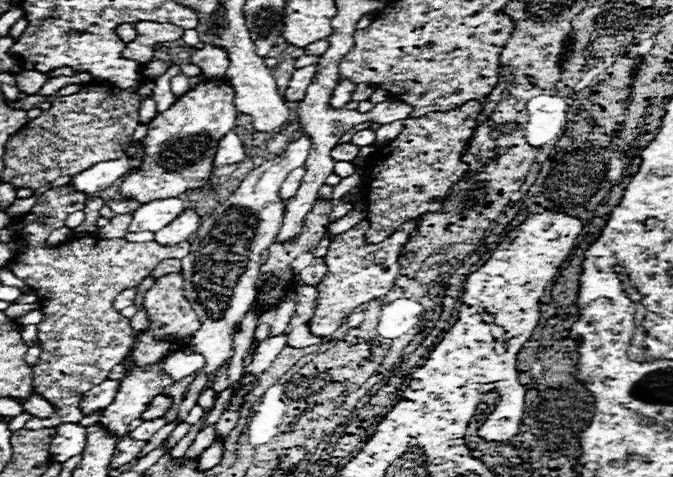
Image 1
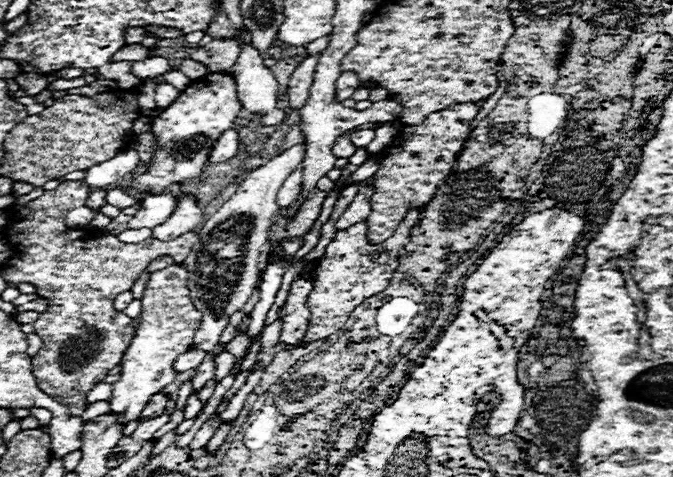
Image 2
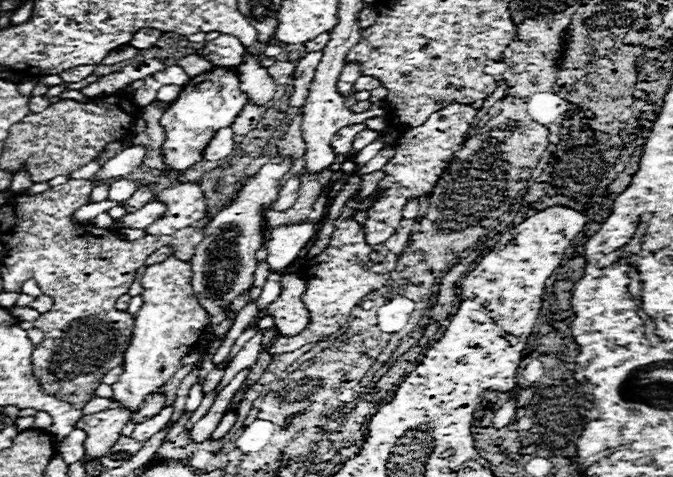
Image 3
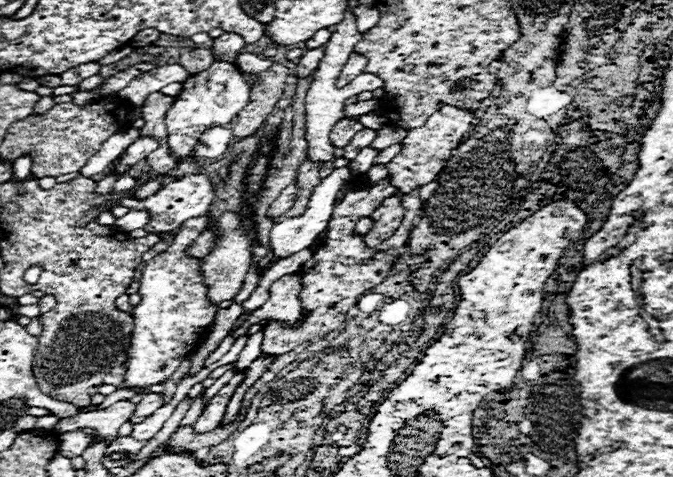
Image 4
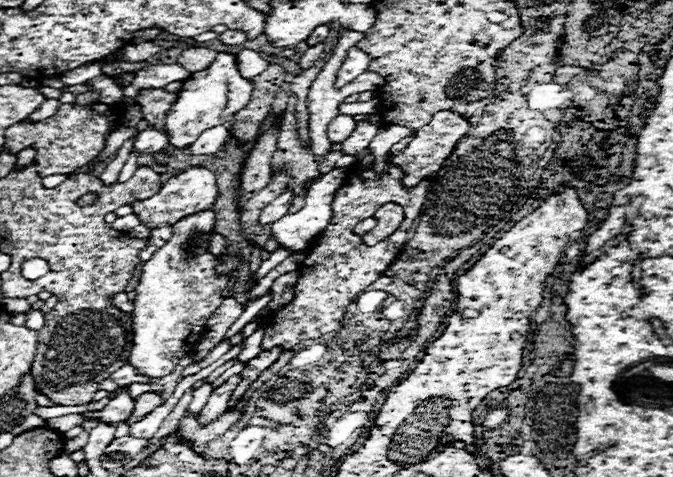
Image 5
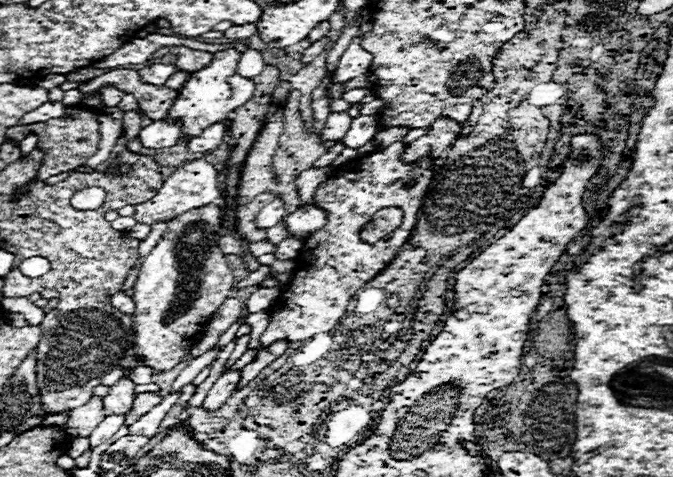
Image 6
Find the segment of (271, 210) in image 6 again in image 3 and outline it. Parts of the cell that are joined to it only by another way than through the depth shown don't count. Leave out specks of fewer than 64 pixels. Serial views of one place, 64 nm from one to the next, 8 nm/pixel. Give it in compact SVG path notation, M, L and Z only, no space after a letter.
M296 174L296 176L292 176L292 178L288 178L288 182L280 188L280 194L278 194L278 200L276 200L276 204L274 204L274 210L288 210L294 202L296 202L296 198L298 198L298 184L300 182L300 176Z

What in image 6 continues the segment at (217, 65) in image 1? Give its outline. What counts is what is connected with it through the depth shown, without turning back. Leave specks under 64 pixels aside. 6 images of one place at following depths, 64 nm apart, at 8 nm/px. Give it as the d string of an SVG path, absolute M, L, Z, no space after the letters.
M232 26L224 32L224 38L228 38L230 42L242 42L254 34L256 34L256 26Z

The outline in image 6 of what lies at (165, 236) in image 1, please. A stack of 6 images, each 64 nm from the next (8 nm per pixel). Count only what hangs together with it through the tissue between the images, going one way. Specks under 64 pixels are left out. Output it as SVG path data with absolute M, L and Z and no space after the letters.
M194 160L188 162L184 166L180 166L172 176L168 176L164 180L164 186L158 190L158 194L142 204L136 204L136 222L140 224L154 224L154 222L170 222L172 218L192 210L192 208L200 208L206 204L214 204L220 198L220 190L218 190L218 172L214 170L212 164L208 164L206 160Z

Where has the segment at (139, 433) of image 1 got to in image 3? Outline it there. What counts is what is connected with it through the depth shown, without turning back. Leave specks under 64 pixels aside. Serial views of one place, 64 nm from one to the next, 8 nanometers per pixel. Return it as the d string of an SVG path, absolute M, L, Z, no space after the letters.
M163 408L162 412L159 412L156 416L136 424L131 437L140 440L140 442L146 442L156 432L160 432L164 428L164 424L170 422L170 416L172 416L172 408Z

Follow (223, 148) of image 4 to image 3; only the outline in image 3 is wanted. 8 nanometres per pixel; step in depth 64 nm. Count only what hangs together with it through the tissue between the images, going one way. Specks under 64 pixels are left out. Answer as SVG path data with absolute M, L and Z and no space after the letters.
M230 128L218 130L216 136L210 140L208 148L204 150L204 160L222 160L226 156L230 156L236 148L236 140L234 140L234 132Z

